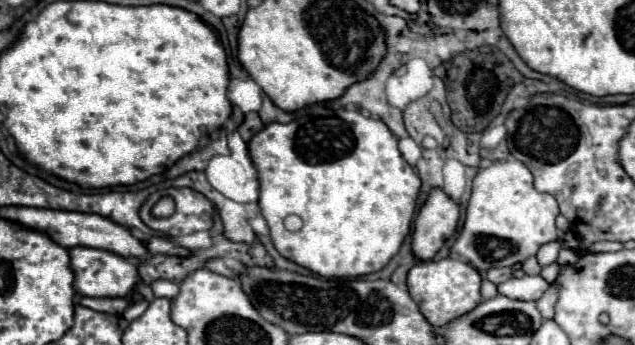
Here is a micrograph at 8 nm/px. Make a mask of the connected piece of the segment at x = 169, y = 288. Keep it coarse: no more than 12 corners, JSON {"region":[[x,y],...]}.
{"region":[[169,280],[151,284],[153,294],[161,298],[175,298],[179,286]]}

